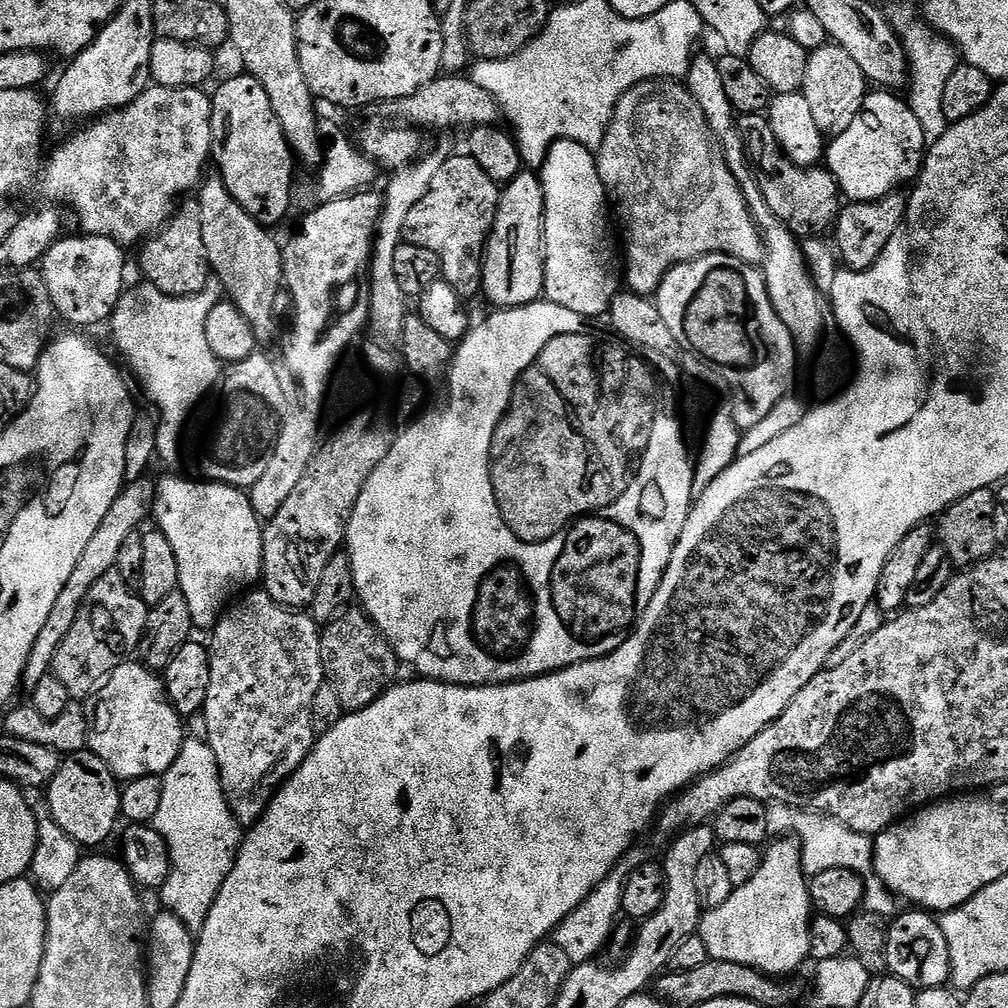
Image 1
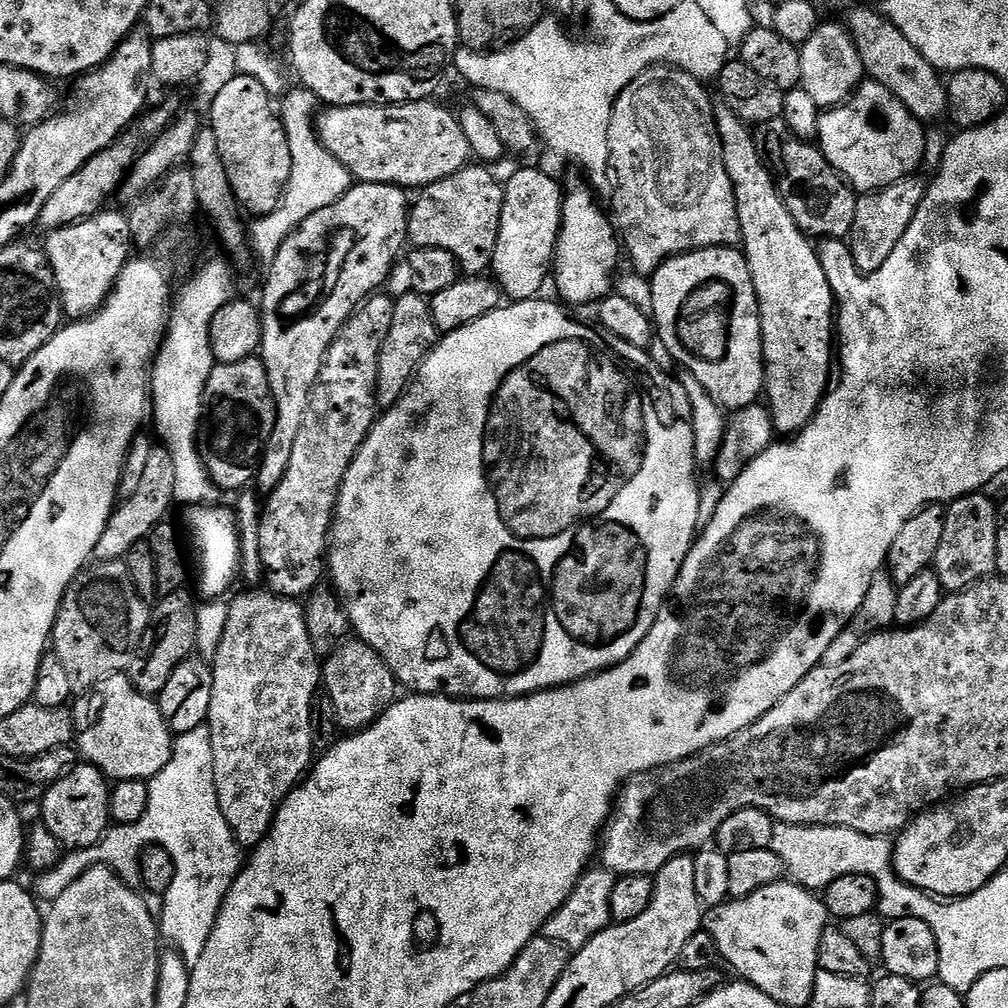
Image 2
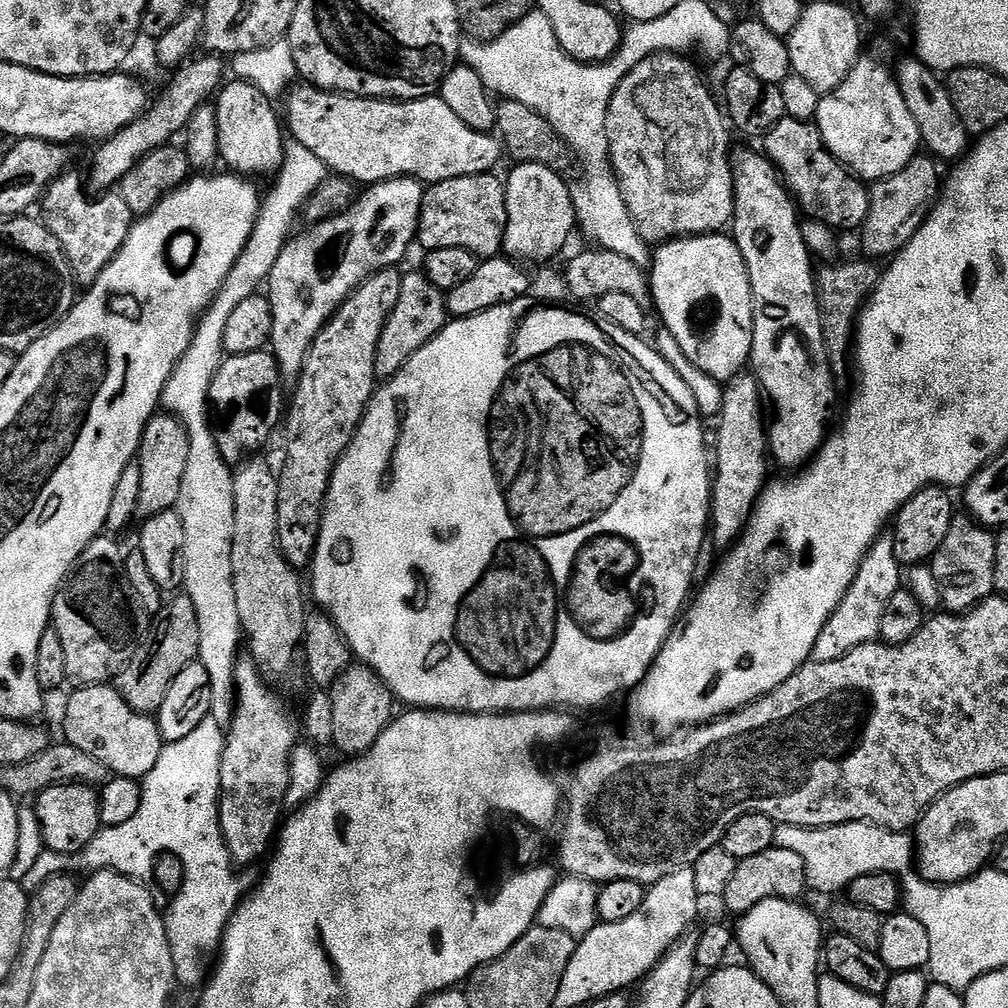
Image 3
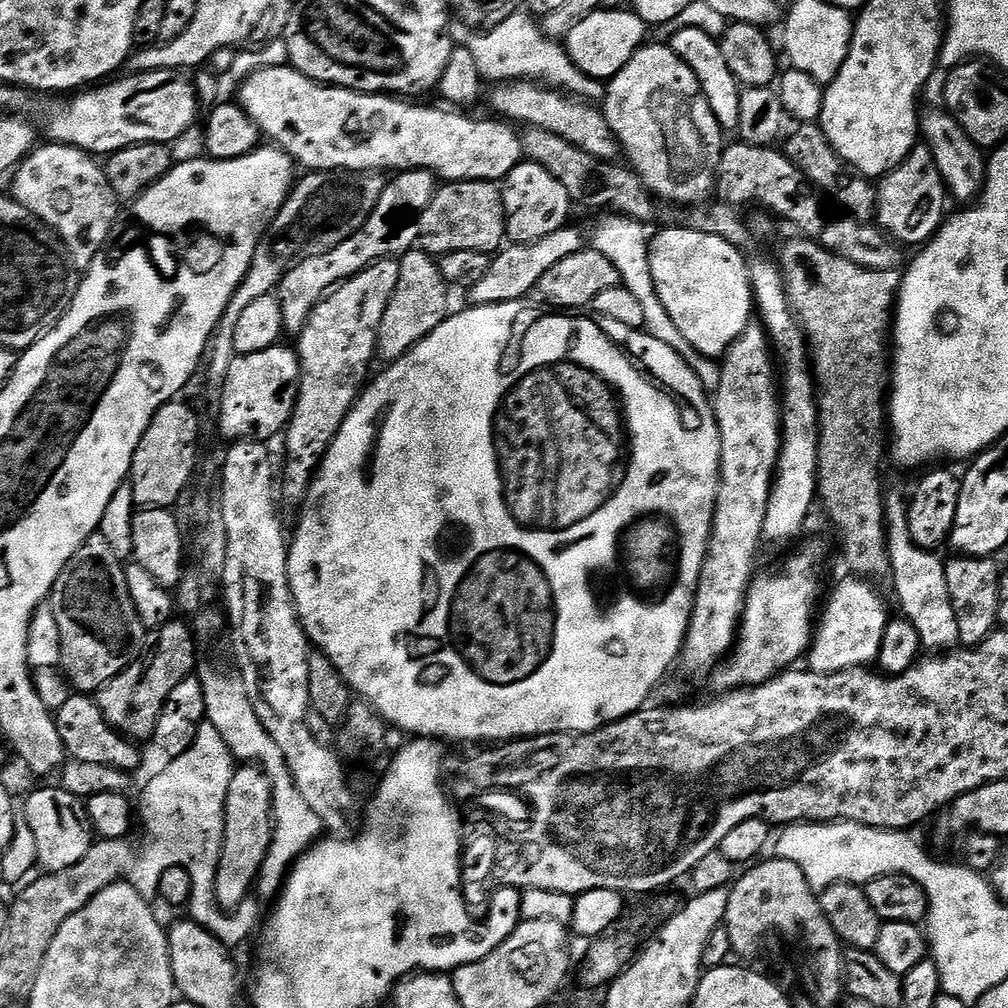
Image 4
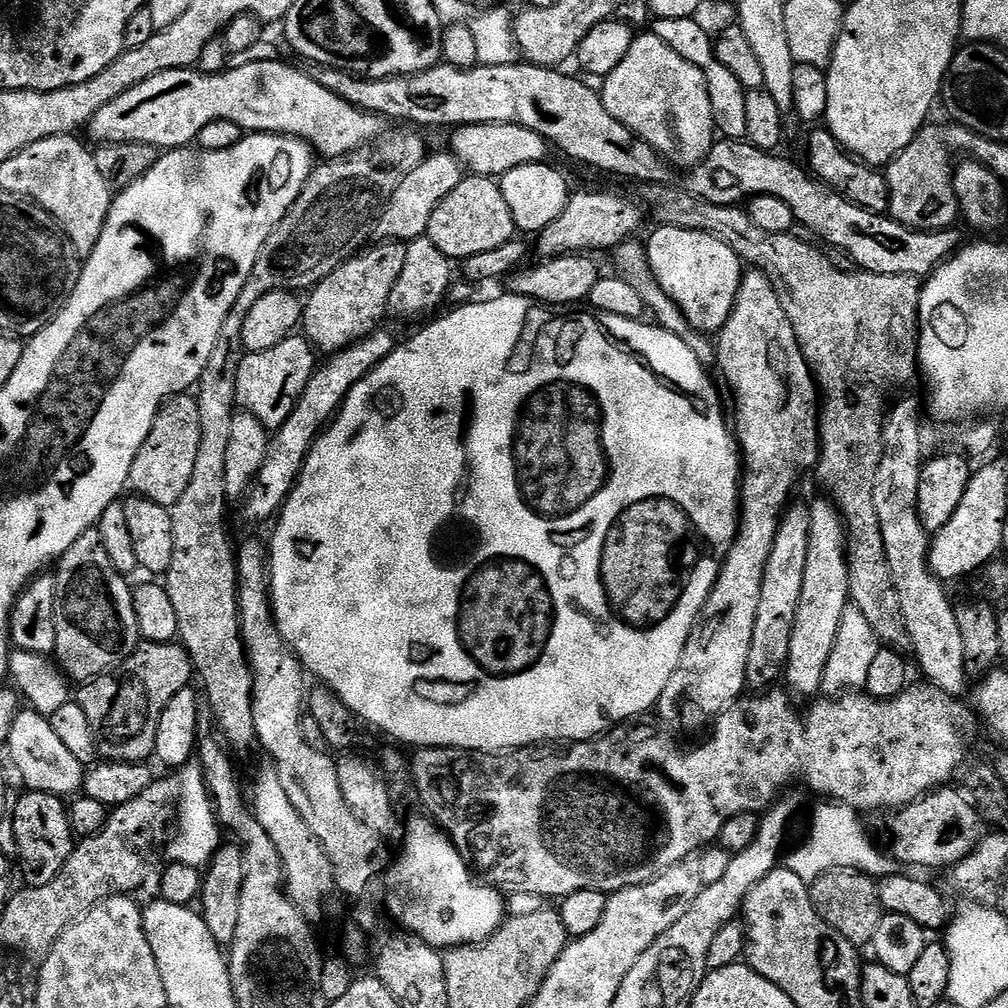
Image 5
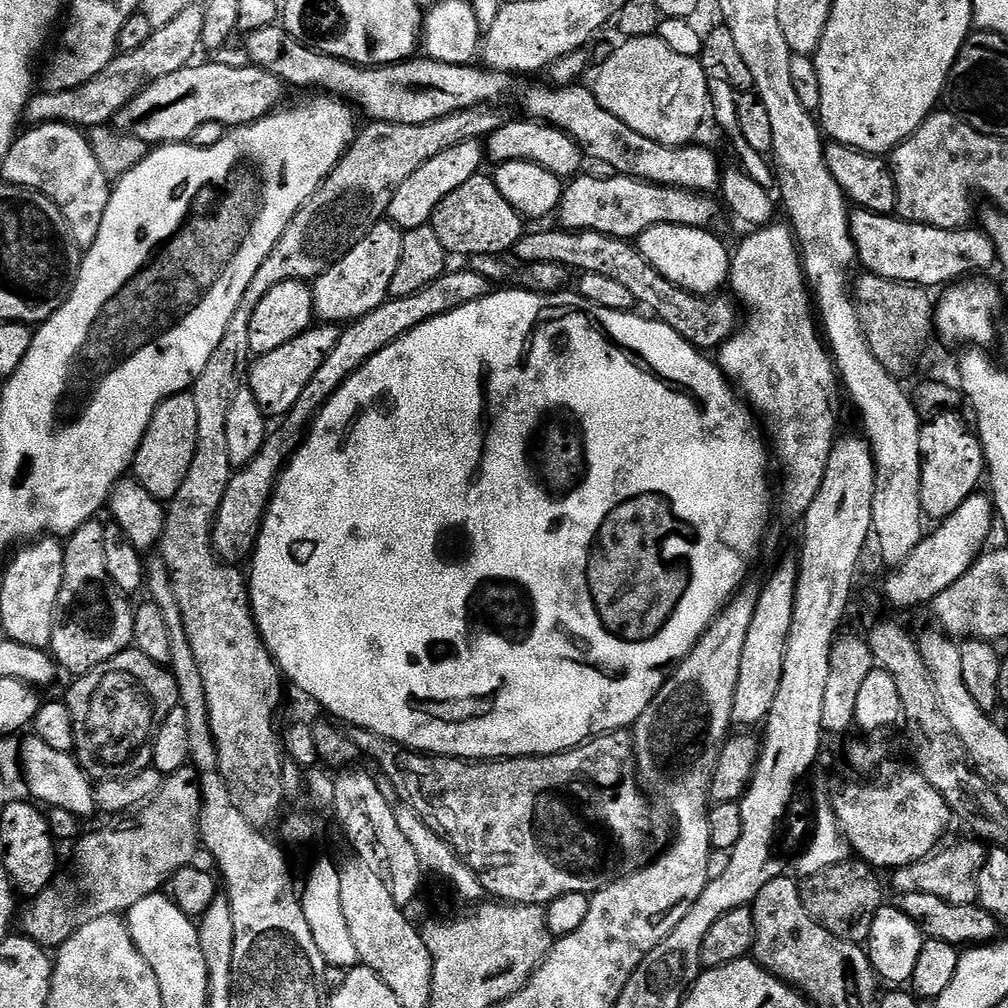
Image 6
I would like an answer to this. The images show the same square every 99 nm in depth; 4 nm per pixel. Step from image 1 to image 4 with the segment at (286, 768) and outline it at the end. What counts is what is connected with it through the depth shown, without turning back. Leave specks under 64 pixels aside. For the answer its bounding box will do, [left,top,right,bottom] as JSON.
[216,766,272,912]

